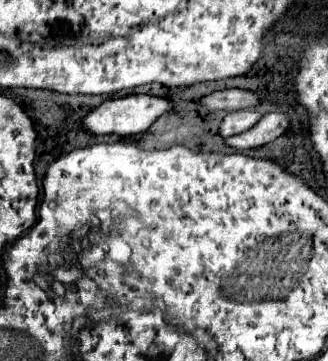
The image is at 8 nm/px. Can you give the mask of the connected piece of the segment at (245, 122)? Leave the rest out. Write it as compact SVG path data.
M248 109L248 111L234 111L230 115L224 117L222 125L220 125L220 135L224 139L232 137L232 135L240 135L248 129L252 129L258 121L260 121L260 113L256 109Z

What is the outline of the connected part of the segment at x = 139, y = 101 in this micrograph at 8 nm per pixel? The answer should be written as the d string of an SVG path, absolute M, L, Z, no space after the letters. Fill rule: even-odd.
M126 95L104 101L84 117L84 125L94 135L136 135L146 131L158 117L170 113L174 101L160 95Z

